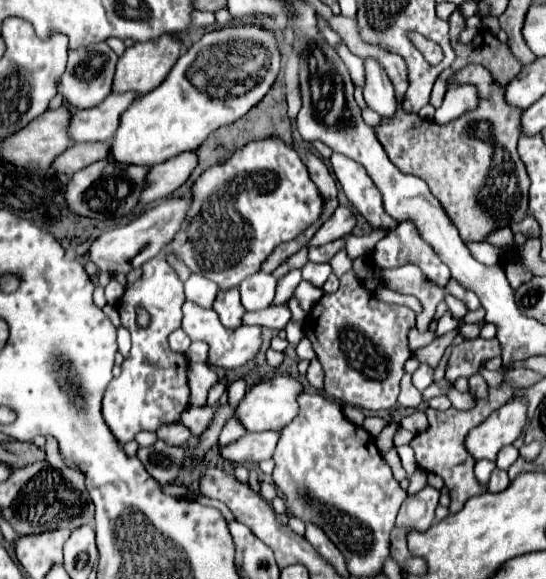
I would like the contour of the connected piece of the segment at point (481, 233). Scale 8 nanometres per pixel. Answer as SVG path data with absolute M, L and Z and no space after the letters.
M468 65L450 79L450 87L456 87L462 83L474 83L478 87L480 105L476 111L466 113L460 119L442 127L418 117L416 113L406 113L398 107L398 113L394 119L382 119L382 125L376 129L376 135L384 151L388 153L390 161L402 173L416 175L428 183L432 195L444 205L448 217L458 227L460 237L464 241L482 241L492 229L506 227L512 221L522 221L528 215L530 179L516 151L516 143L522 133L522 127L518 127L522 109L506 107L506 87L498 87L498 83L490 79L490 71L486 71L484 67Z

